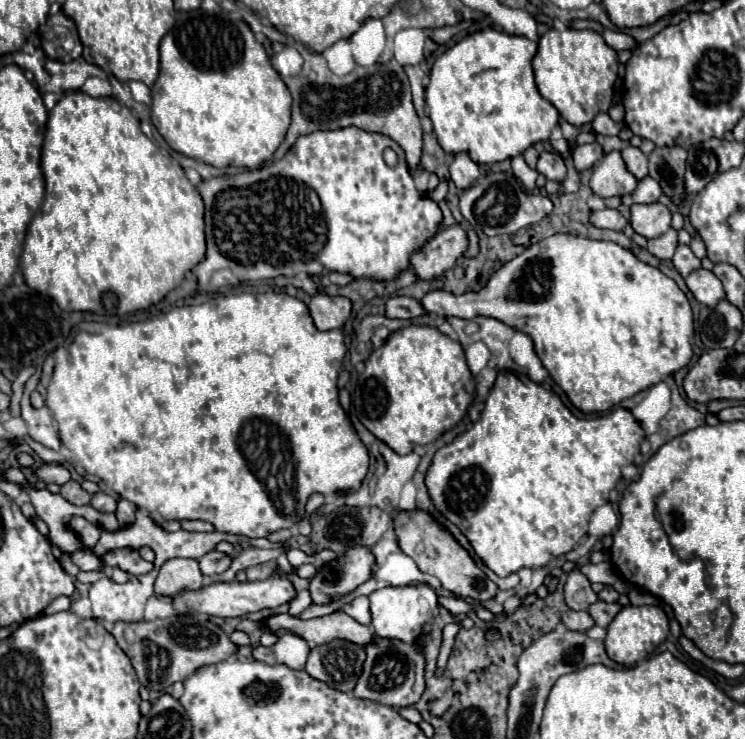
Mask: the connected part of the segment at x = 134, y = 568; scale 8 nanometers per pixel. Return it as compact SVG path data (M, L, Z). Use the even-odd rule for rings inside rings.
M116 549L108 551L102 559L110 567L120 567L122 571L128 571L130 575L144 575L152 569L152 563L144 561L136 549Z

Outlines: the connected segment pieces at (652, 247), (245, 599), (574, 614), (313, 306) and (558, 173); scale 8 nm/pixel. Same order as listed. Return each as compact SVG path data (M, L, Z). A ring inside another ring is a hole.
M668 229L664 235L648 241L648 251L658 259L672 259L678 247L678 235L674 229Z
M268 577L264 581L246 581L246 583L216 583L216 585L206 585L198 591L186 591L182 595L174 597L174 607L178 611L200 611L206 615L216 615L216 617L242 617L246 613L254 613L260 609L276 609L284 603L290 603L296 599L298 591L294 583L288 577Z
M568 611L562 615L562 621L572 631L588 631L594 625L594 619L588 615L588 611Z
M324 293L314 295L314 299L308 305L310 317L314 319L316 329L330 331L344 325L344 321L350 317L350 301L346 297L330 297Z
M542 151L538 165L536 165L538 173L546 175L546 179L554 179L554 181L562 181L566 177L566 163L558 153L552 151Z

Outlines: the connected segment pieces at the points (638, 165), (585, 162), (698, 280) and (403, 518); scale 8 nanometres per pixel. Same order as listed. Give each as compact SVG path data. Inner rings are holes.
M626 147L622 149L622 159L626 163L626 169L640 181L648 175L648 159L638 147Z
M590 143L590 145L580 145L576 147L572 159L574 159L574 167L576 171L586 171L586 169L592 169L600 159L604 157L604 151L602 151L602 145L600 143Z
M696 269L692 275L688 275L686 287L694 293L698 303L708 307L716 307L722 299L726 299L726 291L720 279L716 279L716 275L706 269Z
M412 511L412 513L398 513L394 523L400 549L414 559L420 571L436 577L444 589L460 595L460 597L472 597L472 599L492 599L500 589L496 583L492 583L482 569L476 567L472 557L454 541L454 537L444 531L428 513L424 511Z

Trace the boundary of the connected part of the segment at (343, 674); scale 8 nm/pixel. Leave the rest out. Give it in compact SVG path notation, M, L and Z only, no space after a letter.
M336 639L332 643L314 647L308 655L306 673L332 689L350 693L362 673L366 653L364 647Z

